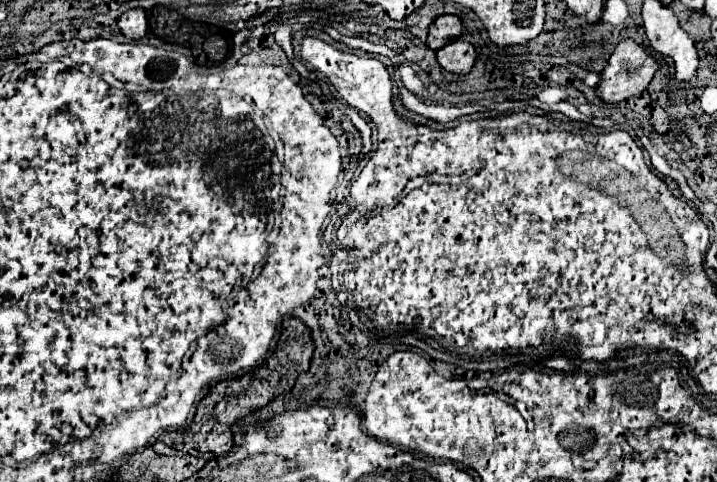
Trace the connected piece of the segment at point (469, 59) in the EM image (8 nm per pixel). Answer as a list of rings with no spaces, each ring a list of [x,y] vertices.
[[[455,40],[437,50],[437,62],[453,74],[469,74],[475,64],[475,48],[469,42]]]

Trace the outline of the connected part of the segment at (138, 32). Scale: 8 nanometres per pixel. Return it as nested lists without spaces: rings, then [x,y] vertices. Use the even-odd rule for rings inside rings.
[[[141,8],[127,10],[117,20],[117,24],[119,24],[119,30],[123,32],[123,36],[127,36],[131,40],[139,40],[147,32],[147,16],[145,16],[145,10],[141,10]]]

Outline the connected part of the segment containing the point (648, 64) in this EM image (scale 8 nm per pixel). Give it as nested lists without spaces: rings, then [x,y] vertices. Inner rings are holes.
[[[629,38],[621,40],[605,70],[601,72],[595,94],[607,104],[629,100],[647,88],[657,70],[659,62],[649,56],[639,44]]]

